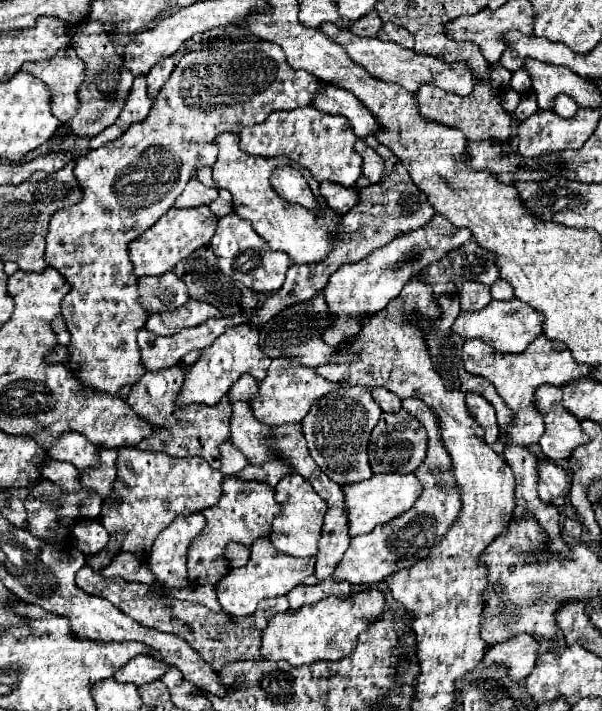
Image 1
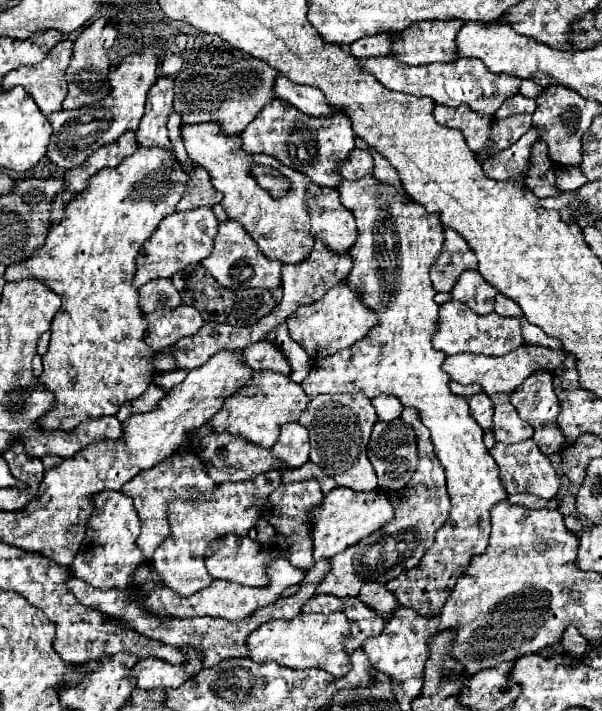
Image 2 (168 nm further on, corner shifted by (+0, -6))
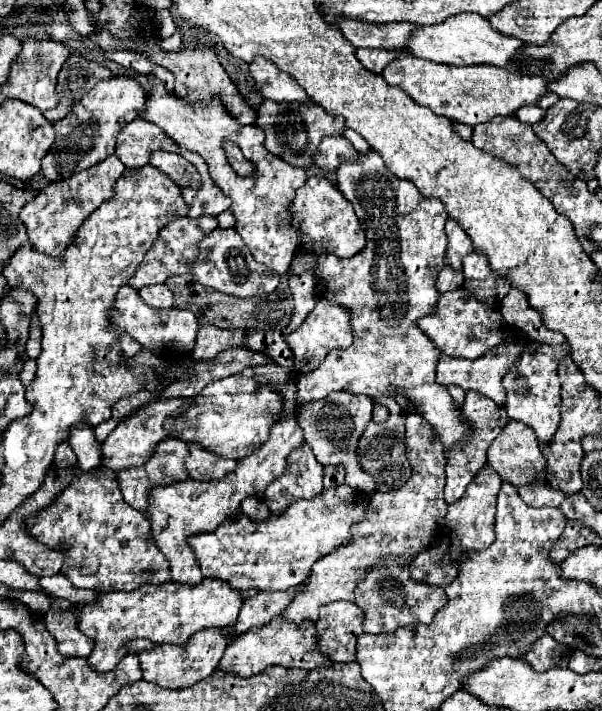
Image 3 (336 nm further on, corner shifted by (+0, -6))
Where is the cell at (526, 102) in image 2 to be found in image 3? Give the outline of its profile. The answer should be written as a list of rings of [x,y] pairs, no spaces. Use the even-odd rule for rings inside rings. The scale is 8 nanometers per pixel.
[[[525,105],[525,109],[517,109],[515,115],[517,115],[519,121],[525,121],[525,123],[533,125],[533,123],[537,123],[537,121],[543,119],[545,111],[541,107],[537,107],[537,105]]]

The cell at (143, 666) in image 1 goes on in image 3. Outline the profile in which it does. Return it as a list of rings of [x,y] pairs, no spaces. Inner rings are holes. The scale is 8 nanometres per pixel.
[[[203,629],[197,631],[193,637],[189,637],[187,645],[159,645],[157,651],[147,651],[139,655],[143,679],[151,681],[163,689],[183,689],[199,679],[205,679],[213,673],[213,669],[219,665],[223,651],[227,647],[225,633],[221,629]]]

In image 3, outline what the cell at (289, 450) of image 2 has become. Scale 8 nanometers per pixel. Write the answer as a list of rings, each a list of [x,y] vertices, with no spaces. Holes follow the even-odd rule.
[[[289,413],[289,417],[281,417],[281,421],[273,425],[269,441],[253,455],[239,459],[237,469],[227,477],[217,481],[189,479],[167,487],[155,487],[151,491],[149,521],[153,529],[153,539],[169,561],[169,573],[173,583],[181,583],[181,585],[201,583],[203,573],[201,569],[197,569],[197,559],[193,557],[193,549],[189,547],[187,539],[197,533],[215,531],[227,517],[233,517],[233,513],[237,513],[245,497],[263,497],[267,485],[273,483],[277,477],[281,477],[281,473],[285,473],[285,469],[289,467],[287,465],[289,453],[293,449],[299,449],[303,443],[305,443],[305,437],[301,433],[301,425],[297,425],[295,413]]]

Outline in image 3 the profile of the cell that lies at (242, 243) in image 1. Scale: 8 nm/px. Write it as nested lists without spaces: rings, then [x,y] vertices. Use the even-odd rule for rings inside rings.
[[[217,227],[199,245],[201,245],[199,255],[197,255],[197,261],[191,265],[191,273],[205,287],[211,287],[215,291],[235,295],[235,297],[253,297],[253,295],[275,291],[279,283],[279,275],[253,259],[253,255],[249,253],[249,249],[245,247],[245,243],[241,241],[235,229]]]

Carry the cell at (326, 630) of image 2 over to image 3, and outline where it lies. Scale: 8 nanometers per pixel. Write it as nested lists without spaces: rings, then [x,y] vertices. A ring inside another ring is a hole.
[[[283,617],[271,619],[267,625],[259,629],[249,629],[241,637],[235,637],[227,649],[223,659],[219,661],[219,667],[225,671],[233,671],[241,677],[251,677],[255,673],[261,673],[265,667],[281,665],[285,669],[297,667],[297,669],[321,669],[321,667],[333,667],[335,661],[325,657],[317,649],[317,629],[313,621],[303,621],[301,625],[293,625],[291,621],[285,621]]]

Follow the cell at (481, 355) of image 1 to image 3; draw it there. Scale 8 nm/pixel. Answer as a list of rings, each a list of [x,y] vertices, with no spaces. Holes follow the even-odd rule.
[[[503,351],[485,353],[475,361],[441,355],[437,365],[437,383],[459,385],[465,391],[473,389],[487,395],[497,405],[503,405],[505,389],[501,385],[501,379],[511,367],[513,367],[513,355]]]

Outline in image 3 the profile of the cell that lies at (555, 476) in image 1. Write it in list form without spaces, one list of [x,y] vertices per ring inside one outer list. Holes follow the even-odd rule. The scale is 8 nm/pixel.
[[[509,421],[501,435],[487,449],[487,463],[499,473],[501,481],[509,481],[513,487],[545,483],[545,457],[541,453],[539,441],[527,425],[519,421]]]

